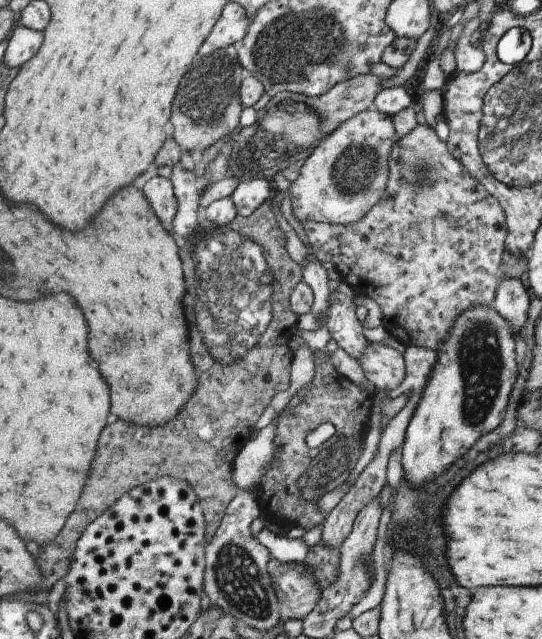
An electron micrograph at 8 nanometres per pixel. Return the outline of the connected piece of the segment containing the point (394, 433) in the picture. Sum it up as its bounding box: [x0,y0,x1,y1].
[322,394,420,552]

